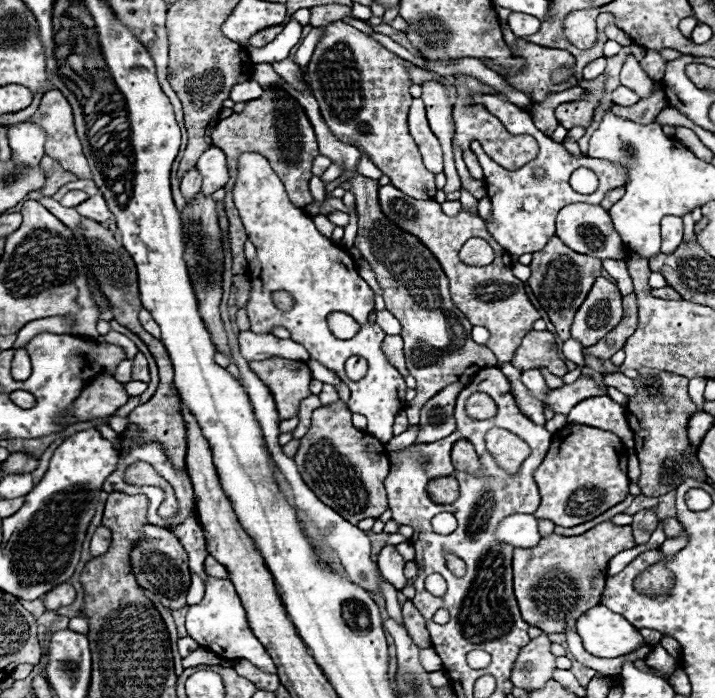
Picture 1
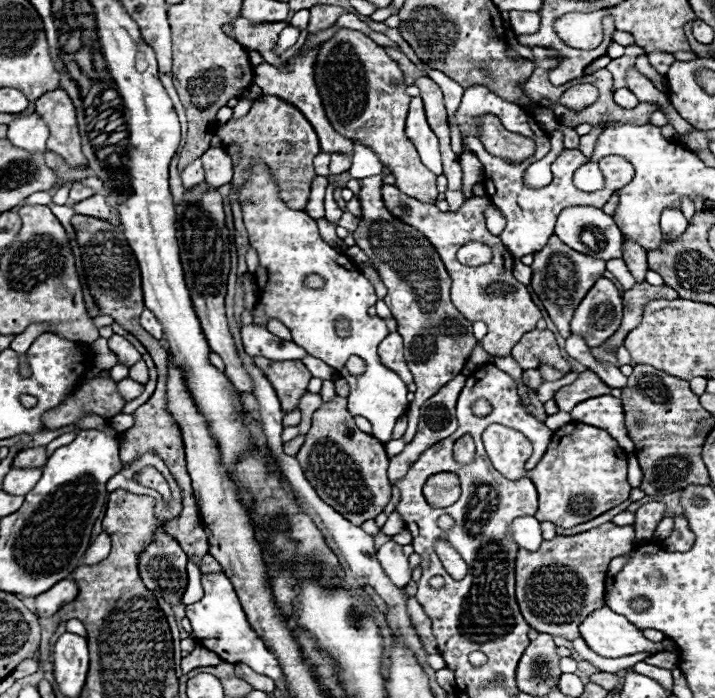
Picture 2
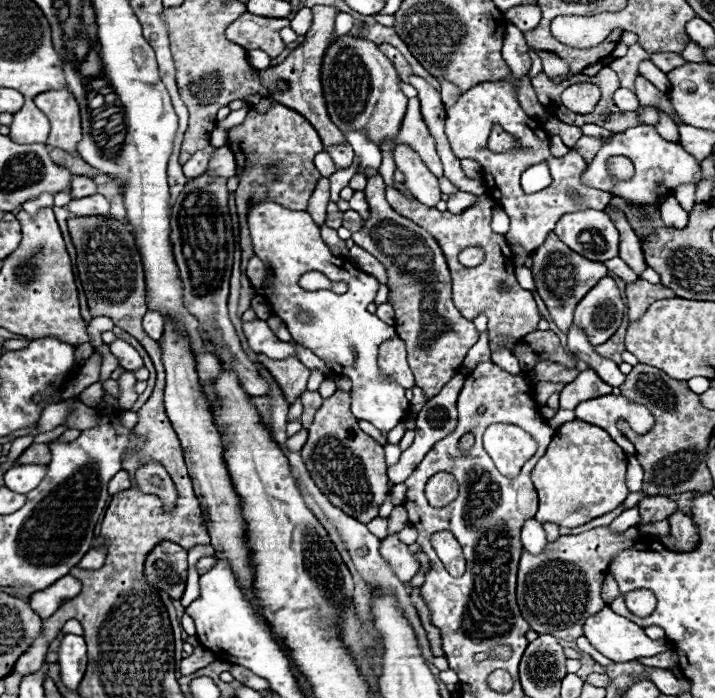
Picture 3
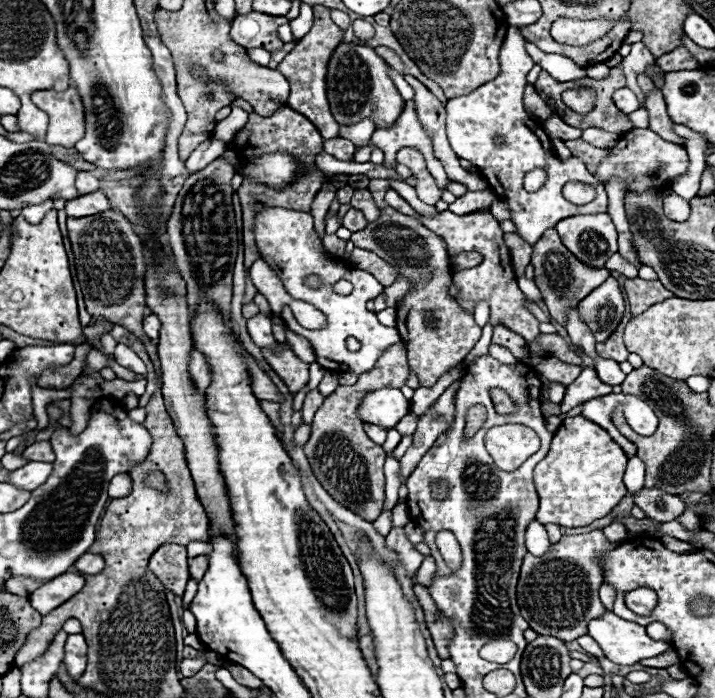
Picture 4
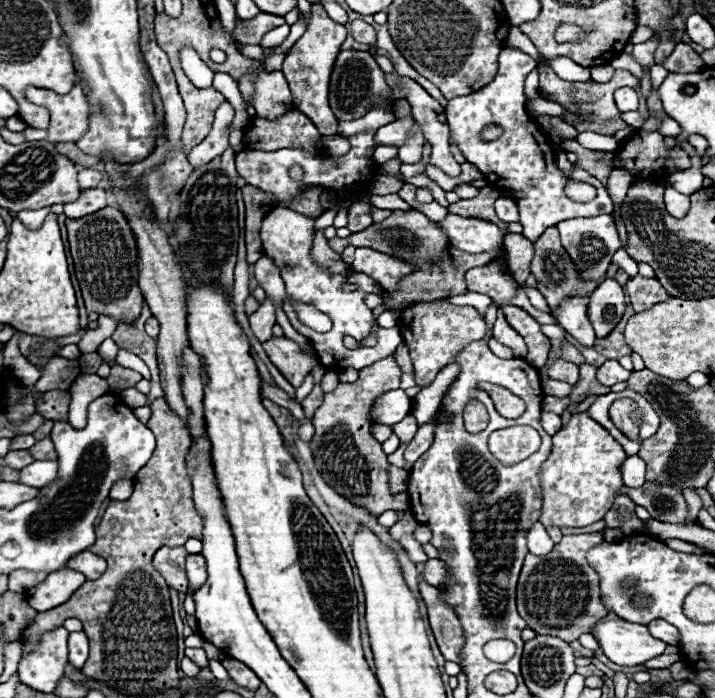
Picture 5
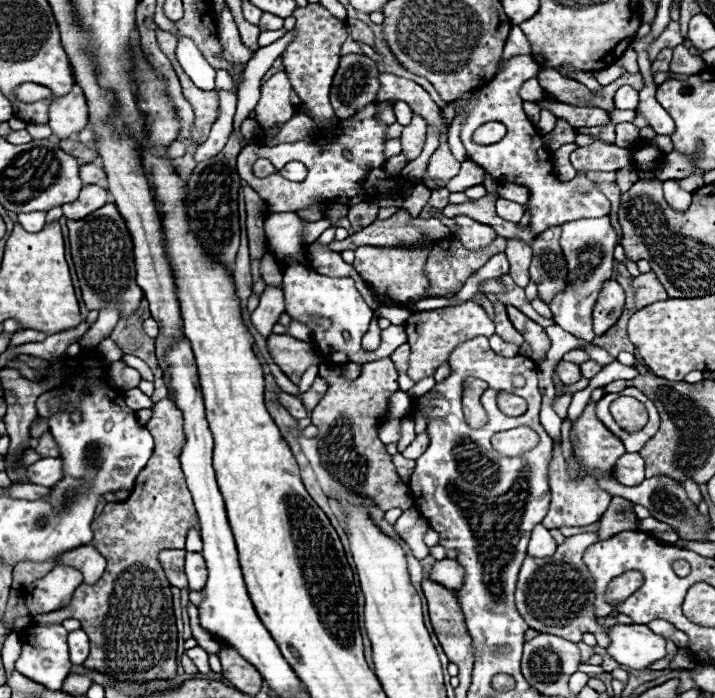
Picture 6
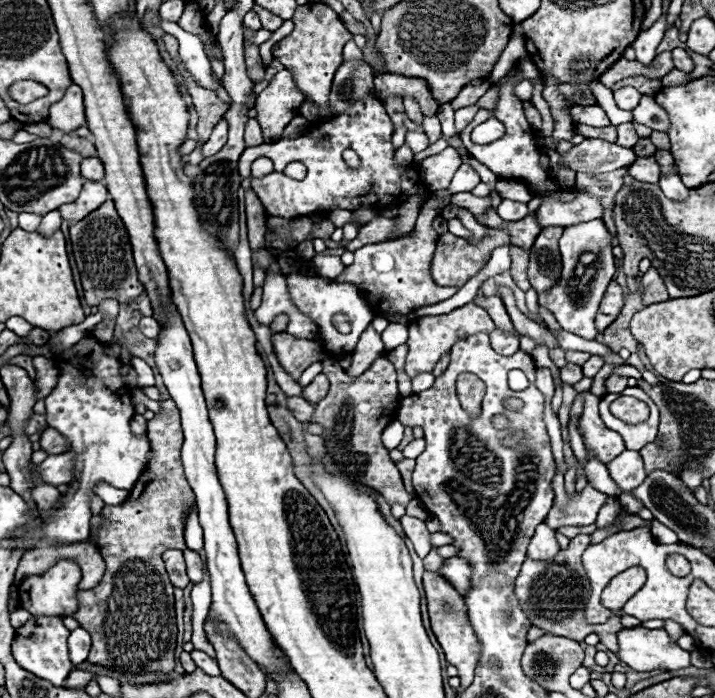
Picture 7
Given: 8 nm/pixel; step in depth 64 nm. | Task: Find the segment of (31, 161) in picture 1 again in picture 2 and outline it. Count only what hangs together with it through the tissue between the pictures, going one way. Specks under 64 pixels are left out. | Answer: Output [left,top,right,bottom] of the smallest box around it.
[8,111,48,152]

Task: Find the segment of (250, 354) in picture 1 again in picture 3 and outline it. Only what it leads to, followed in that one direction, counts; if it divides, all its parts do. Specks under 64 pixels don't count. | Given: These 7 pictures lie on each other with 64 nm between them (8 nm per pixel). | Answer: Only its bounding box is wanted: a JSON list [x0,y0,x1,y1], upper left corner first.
[242,320,296,360]

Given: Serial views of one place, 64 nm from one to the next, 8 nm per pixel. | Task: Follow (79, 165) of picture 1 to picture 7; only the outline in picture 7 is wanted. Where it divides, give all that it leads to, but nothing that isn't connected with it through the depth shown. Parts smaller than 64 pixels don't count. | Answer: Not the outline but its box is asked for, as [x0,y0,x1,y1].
[10,80,86,134]

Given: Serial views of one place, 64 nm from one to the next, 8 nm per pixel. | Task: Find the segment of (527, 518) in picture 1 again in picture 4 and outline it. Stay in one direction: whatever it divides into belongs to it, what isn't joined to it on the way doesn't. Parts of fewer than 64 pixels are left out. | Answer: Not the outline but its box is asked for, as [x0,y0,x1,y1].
[526,522,550,556]

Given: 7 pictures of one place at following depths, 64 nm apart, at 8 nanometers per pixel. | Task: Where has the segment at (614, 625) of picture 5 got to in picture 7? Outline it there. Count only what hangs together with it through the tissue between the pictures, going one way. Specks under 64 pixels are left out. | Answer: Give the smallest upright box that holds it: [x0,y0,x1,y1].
[618,626,690,672]

